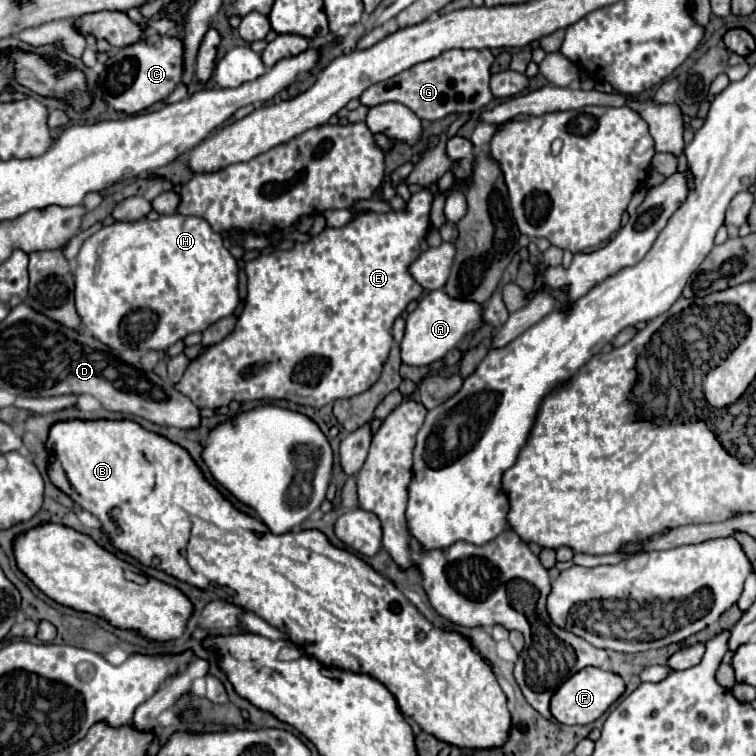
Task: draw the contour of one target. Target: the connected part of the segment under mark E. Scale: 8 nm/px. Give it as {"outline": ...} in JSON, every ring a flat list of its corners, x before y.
{"outline":[[423,187,419,193,413,193,411,199,407,201,403,211,389,211,389,213,375,213,375,211,359,211,355,213,355,217,341,229,323,229,319,235,311,237,305,243,295,243,293,249,289,251,273,251,269,255,261,255,253,261,249,261,245,265,245,273,247,273,247,301,243,307,243,313,237,319,235,329,221,341,215,343,211,347,207,347,197,359,193,359,185,371,185,375,181,377,181,381,175,385,177,391,181,391,183,395,187,395,199,409,201,407,209,407,209,409,217,409,217,407,225,407,231,401,257,401,257,399,285,399,285,401,293,401,299,405,309,405,309,407,323,407,327,403,333,403,335,399,343,399,343,397,353,397,359,395,363,391,367,391,377,379,379,373,383,369,383,363,389,355,389,349,393,347,393,335,391,335,391,327,395,323,395,319,405,311,405,307,419,299,423,293,423,287,411,277,409,273,409,265,421,255,421,241,427,237,429,229,431,229,431,203,433,203,433,193,429,191,429,187]]}

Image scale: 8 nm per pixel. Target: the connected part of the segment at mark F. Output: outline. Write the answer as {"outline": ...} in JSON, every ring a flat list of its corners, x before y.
{"outline":[[585,667,577,671,573,677,569,677,555,691,555,695,551,697,551,713,563,725,575,725,575,723,587,725,599,719,623,695,623,691,625,691,625,683,617,673,599,667]]}

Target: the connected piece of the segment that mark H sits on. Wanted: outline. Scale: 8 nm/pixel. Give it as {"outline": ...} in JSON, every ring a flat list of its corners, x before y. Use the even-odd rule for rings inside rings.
{"outline":[[181,213,161,215,155,221,113,223,93,233,77,255,75,269,75,305,87,331,111,349,165,351,189,333,201,333,219,319,231,315,240,303,237,260,225,247,219,233,201,217]]}

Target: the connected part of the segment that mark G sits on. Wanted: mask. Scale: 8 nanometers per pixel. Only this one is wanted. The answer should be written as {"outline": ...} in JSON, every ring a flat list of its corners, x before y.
{"outline":[[451,49,443,51,435,59,417,63,415,67,387,79,381,83,371,85,359,101,367,107,375,107,381,103,397,101,407,105,419,119,441,119,447,113,477,113,485,105,493,101,489,91,489,77,491,77,491,63,493,53,489,49]]}

